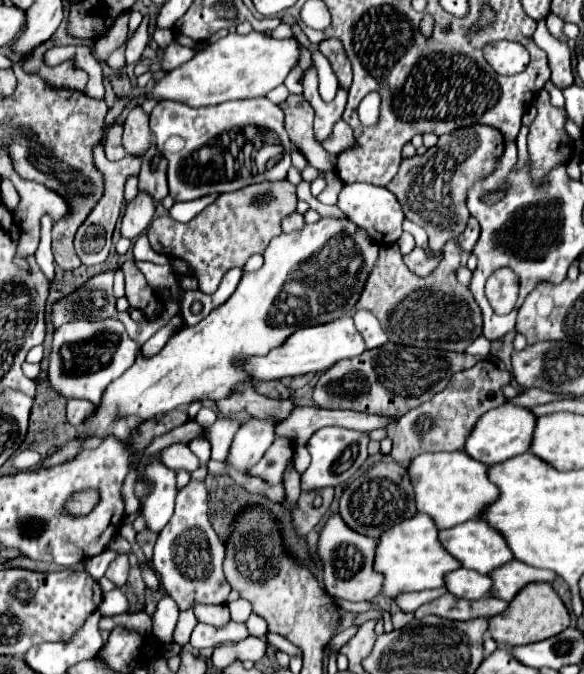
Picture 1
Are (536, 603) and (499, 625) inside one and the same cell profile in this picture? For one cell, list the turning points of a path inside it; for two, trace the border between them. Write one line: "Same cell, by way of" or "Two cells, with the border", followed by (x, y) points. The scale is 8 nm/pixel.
Same cell, by way of (517, 629)

